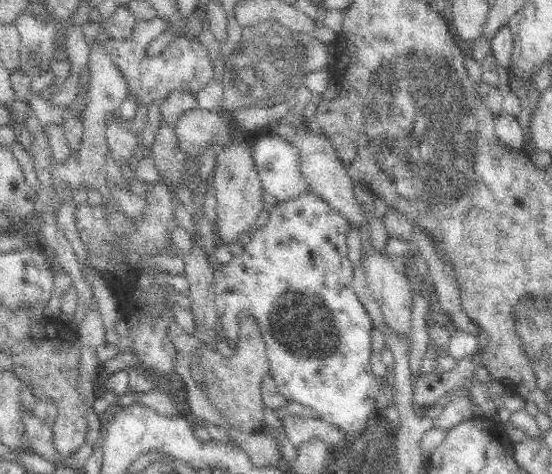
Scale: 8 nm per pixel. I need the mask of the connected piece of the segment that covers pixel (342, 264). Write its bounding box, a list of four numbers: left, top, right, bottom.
[214,191,378,443]

